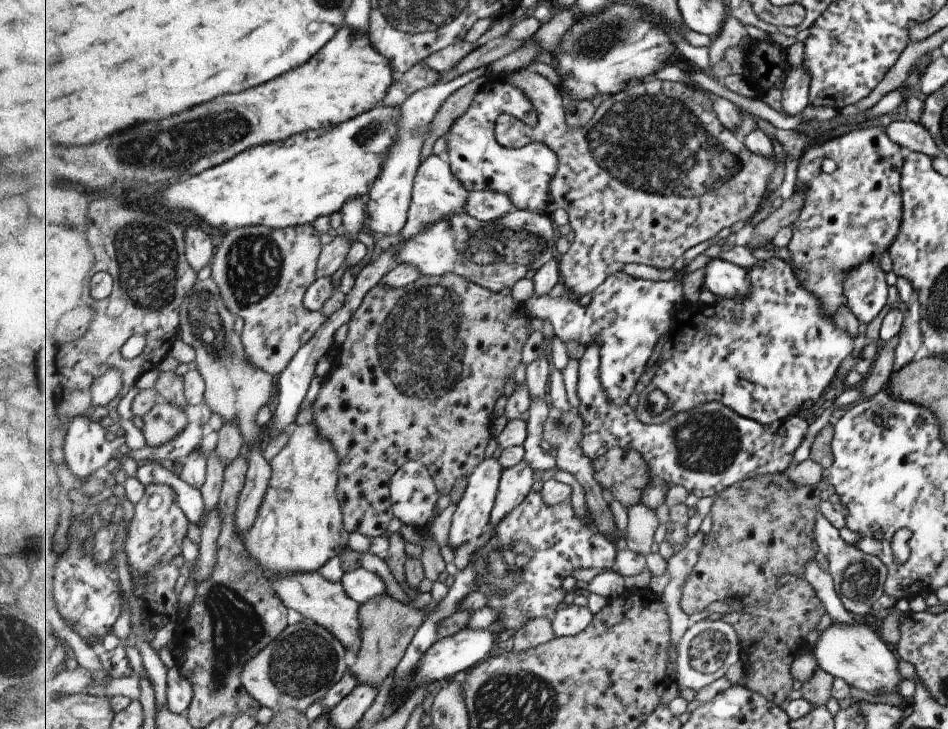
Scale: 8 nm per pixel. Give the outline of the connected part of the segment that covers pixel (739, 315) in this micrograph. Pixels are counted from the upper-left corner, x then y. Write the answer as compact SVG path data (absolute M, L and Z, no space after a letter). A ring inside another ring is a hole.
M772 257L766 261L759 261L756 265L753 265L747 270L748 279L750 280L750 291L748 292L748 295L739 297L738 299L723 297L721 300L717 300L715 304L710 305L705 305L703 303L698 303L698 305L689 304L687 298L685 298L684 282L681 279L651 281L633 278L633 276L625 274L625 272L617 271L595 290L591 295L590 304L586 307L577 304L577 299L566 292L560 298L553 299L549 298L547 295L540 297L534 292L530 298L524 302L523 306L533 318L536 317L542 320L549 320L555 330L555 336L559 337L563 342L576 340L585 348L589 345L595 345L598 342L601 355L601 368L599 368L599 372L602 374L601 378L603 386L608 392L612 403L615 403L617 406L625 404L627 400L629 400L629 396L633 394L634 390L635 394L641 395L639 398L639 406L636 408L638 417L648 425L660 425L661 423L671 421L674 417L677 417L678 414L693 411L697 409L698 406L706 405L708 402L713 401L722 402L725 406L731 407L735 412L738 412L744 417L755 419L764 425L773 425L779 421L787 420L789 417L799 414L801 410L807 410L815 404L815 400L821 396L821 392L829 386L829 382L831 382L831 378L833 378L833 374L835 374L839 362L853 350L853 340L851 340L851 336L849 336L843 328L837 326L837 322L833 320L831 315L822 314L822 308L820 307L818 298L804 287L804 284L796 275L796 270L792 267L790 262L785 262L785 260L782 260L781 258ZM661 340L663 340L662 346L664 351L661 353L660 359L655 361L655 348L657 348L657 342L661 342ZM656 364L658 364L658 369L656 370L657 374L655 374L655 378L651 380L651 385L645 386L642 378L645 378L648 375L648 371L651 371L652 367L655 367ZM656 388L665 392L668 403L667 409L661 415L653 416L653 414L649 412L651 406L647 406L647 398L644 394L649 394L651 390L655 390Z

